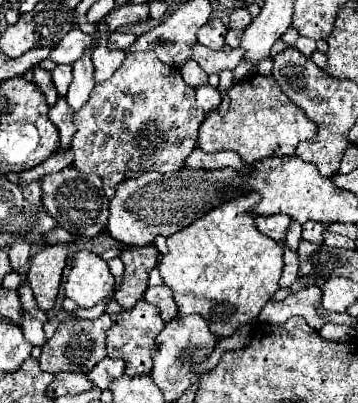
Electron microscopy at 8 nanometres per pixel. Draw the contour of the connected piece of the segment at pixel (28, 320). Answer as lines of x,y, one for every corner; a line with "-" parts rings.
25,313
25,321
21,323
21,329
23,329
23,333
25,333
25,339
27,339
31,345
43,347
43,343
47,341
45,331
43,331
43,323
37,321
37,319
33,319
33,317
27,315
27,313

